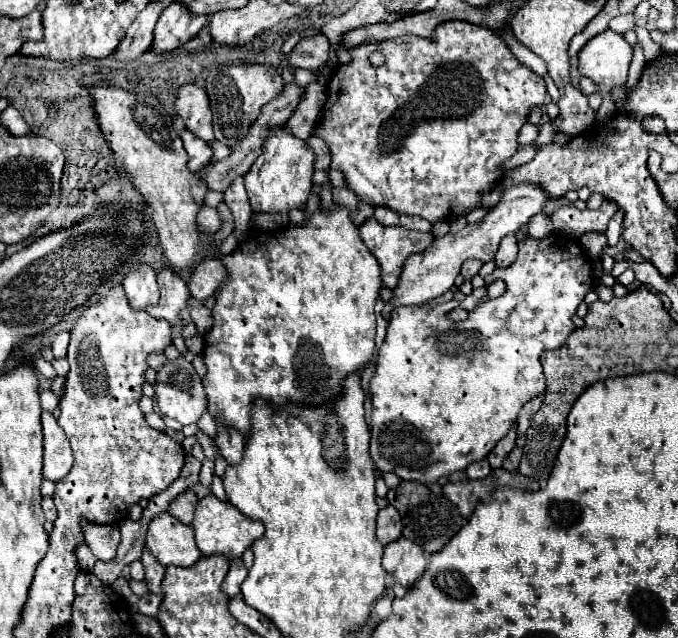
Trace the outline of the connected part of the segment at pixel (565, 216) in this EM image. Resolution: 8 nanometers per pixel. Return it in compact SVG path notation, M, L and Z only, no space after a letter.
M604 201L596 211L588 211L588 209L580 211L574 205L566 205L556 209L550 219L554 223L554 231L578 239L586 231L604 231L610 217L616 211L618 211L618 205L614 205L612 201Z

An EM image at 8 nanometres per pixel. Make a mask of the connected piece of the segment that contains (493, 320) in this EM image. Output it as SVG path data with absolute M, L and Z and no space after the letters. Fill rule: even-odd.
M556 233L544 237L544 239L536 239L536 237L526 237L524 241L518 243L518 259L514 261L514 265L506 267L506 269L496 269L494 273L486 275L484 281L486 285L502 279L506 283L506 293L496 297L496 299L486 299L486 289L474 291L470 293L466 299L462 301L448 301L442 305L436 305L434 309L431 306L422 304L414 305L414 307L394 307L390 313L390 321L388 321L388 331L386 331L386 341L382 343L380 351L378 351L378 365L376 365L376 373L370 379L370 397L372 397L372 439L370 439L370 457L376 465L376 469L380 471L392 471L396 473L400 479L410 479L410 481L420 481L426 485L432 485L434 481L438 481L440 477L446 477L448 473L454 471L464 471L466 465L474 463L474 461L482 461L492 449L494 445L510 431L510 427L514 425L520 409L534 397L544 395L546 385L544 385L544 373L540 367L540 355L546 349L556 349L562 347L566 343L566 339L570 337L570 333L576 329L576 325L572 323L572 315L576 313L578 305L582 303L582 299L586 297L586 293L594 287L594 277L592 277L592 265L590 259L580 244L569 238L558 237ZM454 307L462 307L468 311L468 319L460 321L460 323L452 323L446 321L446 313Z

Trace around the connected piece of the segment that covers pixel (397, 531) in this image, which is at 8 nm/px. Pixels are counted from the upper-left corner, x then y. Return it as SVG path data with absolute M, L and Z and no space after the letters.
M392 505L380 509L378 519L376 519L376 537L382 545L392 543L394 539L402 537L402 521L400 521L400 513L398 509L394 509Z

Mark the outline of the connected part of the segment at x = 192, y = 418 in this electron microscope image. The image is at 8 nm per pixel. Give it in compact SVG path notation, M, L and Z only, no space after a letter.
M184 357L168 361L158 369L154 389L160 413L182 425L198 423L206 411L206 391L202 387L202 379Z

